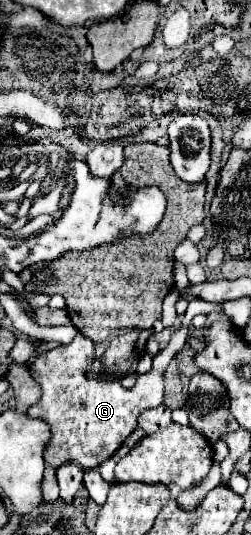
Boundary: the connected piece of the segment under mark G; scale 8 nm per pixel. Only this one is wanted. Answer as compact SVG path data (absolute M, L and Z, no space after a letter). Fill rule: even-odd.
M175 329L167 349L153 357L153 367L149 373L137 375L133 389L123 389L121 383L101 383L85 377L87 365L93 357L93 341L81 333L75 335L69 345L59 345L41 353L31 365L31 377L41 385L43 395L41 401L27 411L27 415L45 419L51 427L51 441L45 447L45 461L55 469L69 461L81 465L83 469L91 469L111 457L137 429L137 415L143 409L163 403L163 373L175 353L185 345L185 341L187 329Z

